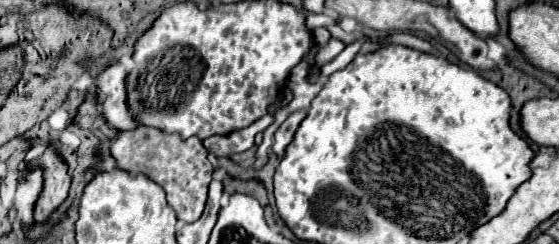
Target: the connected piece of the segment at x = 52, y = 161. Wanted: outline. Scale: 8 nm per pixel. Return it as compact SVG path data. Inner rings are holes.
M47 147L47 151L33 163L43 167L45 179L39 201L35 203L35 221L45 223L51 217L51 213L67 199L71 177L67 175L67 165L55 153L53 147Z

